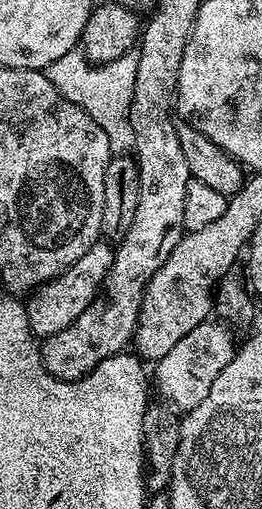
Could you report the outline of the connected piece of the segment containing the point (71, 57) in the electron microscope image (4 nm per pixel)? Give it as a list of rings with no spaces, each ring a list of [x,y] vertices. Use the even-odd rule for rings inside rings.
[[[75,49],[64,53],[64,57],[56,57],[52,65],[45,68],[44,74],[56,85],[58,92],[77,107],[83,107],[104,129],[110,142],[111,152],[126,153],[134,146],[134,134],[130,124],[130,102],[132,89],[136,85],[136,65],[138,64],[137,50],[124,53],[124,57],[116,57],[116,61],[84,65],[84,56],[81,50]]]

